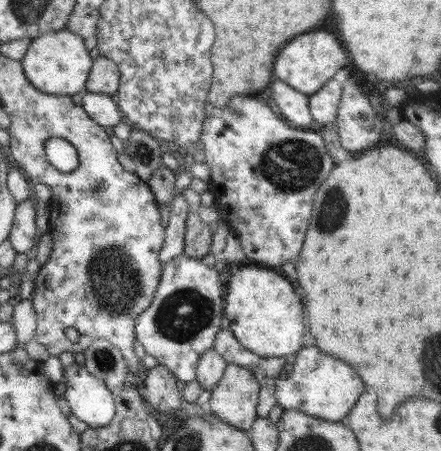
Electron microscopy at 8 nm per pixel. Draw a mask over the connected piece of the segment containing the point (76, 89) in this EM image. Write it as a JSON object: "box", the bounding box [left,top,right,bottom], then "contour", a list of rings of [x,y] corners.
{"box":[20,29,93,97],"contour":[[[65,29],[46,32],[32,39],[20,63],[27,80],[41,92],[71,97],[73,94],[87,91],[85,86],[93,61],[85,47],[83,37]]]}

